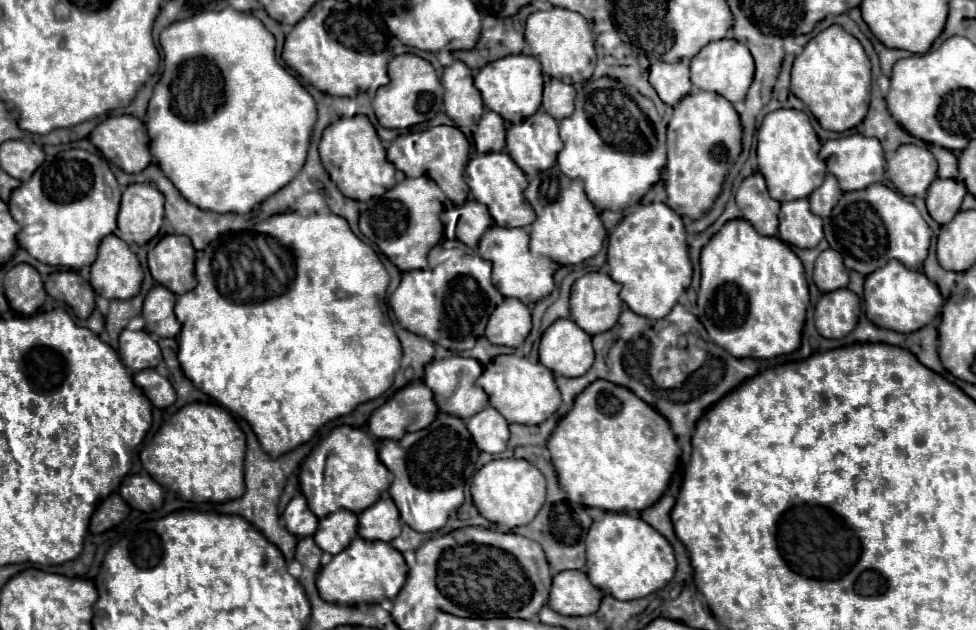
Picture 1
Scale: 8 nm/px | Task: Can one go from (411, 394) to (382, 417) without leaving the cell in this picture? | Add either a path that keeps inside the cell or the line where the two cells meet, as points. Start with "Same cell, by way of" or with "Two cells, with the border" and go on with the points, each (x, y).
Same cell, by way of (404, 414)

